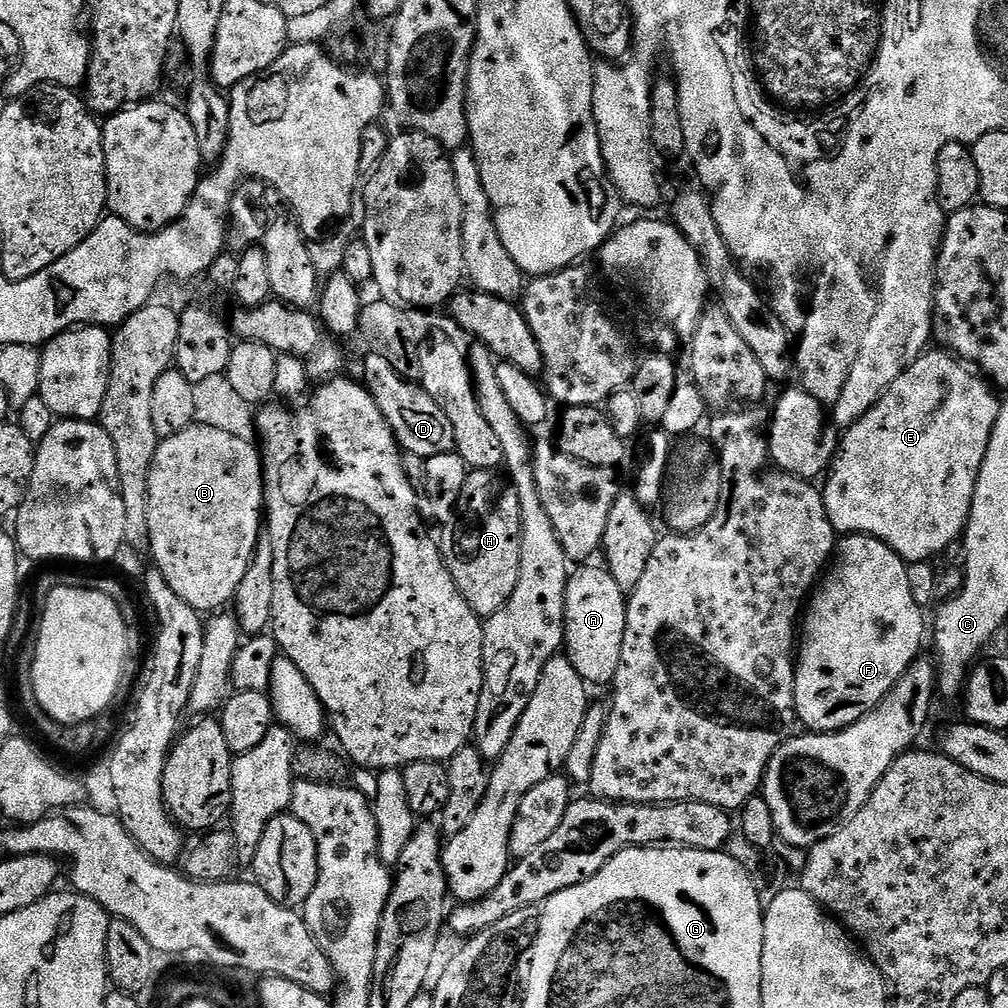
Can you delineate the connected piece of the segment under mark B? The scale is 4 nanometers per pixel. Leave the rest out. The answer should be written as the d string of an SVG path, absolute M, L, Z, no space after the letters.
M193 422L189 428L173 436L161 439L158 450L154 454L154 462L150 466L150 502L148 503L148 517L150 518L150 553L154 559L154 567L166 578L170 590L182 598L196 612L201 614L216 614L233 603L236 599L238 582L242 582L246 574L246 566L250 566L250 558L256 549L258 538L262 534L262 513L264 512L264 466L262 452L253 441L242 441L233 434L226 434L217 427L206 426Z

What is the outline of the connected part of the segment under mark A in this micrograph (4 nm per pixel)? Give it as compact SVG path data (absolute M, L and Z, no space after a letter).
M588 562L571 573L566 586L566 606L564 607L564 646L563 655L568 657L570 666L578 670L585 684L611 685L614 674L618 674L618 662L622 662L622 638L626 638L626 614L628 602L626 594L618 582L609 574L607 567L596 562Z

